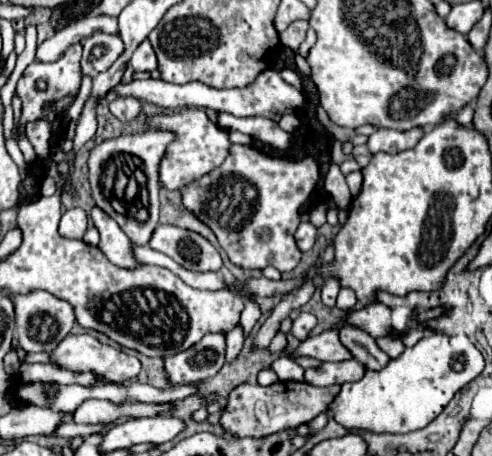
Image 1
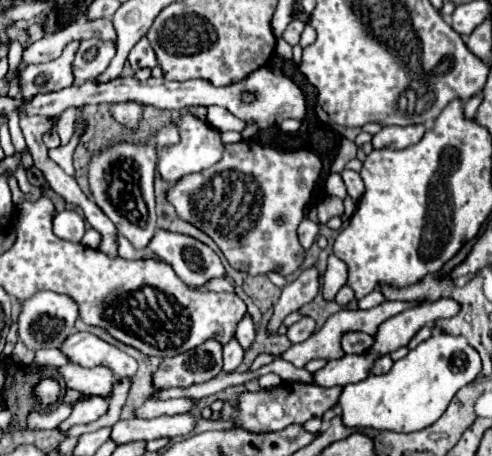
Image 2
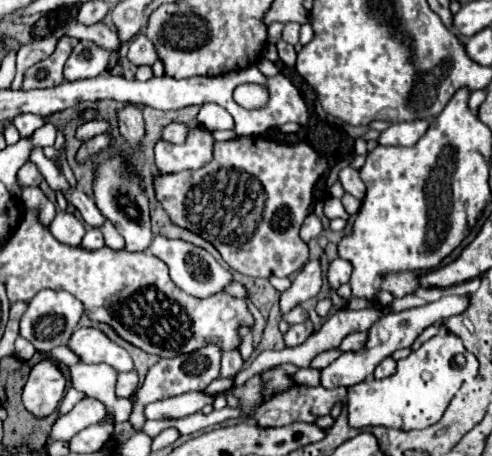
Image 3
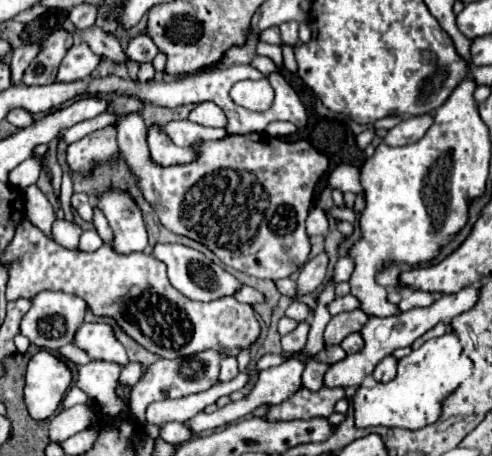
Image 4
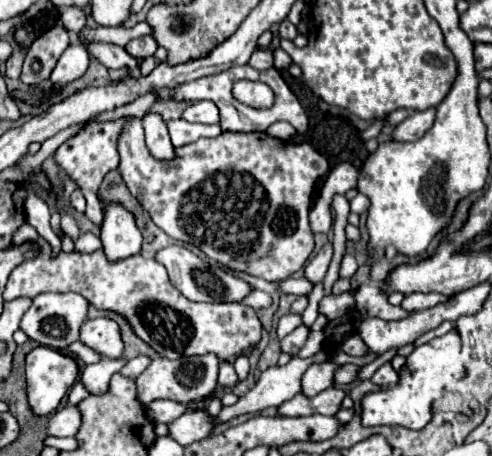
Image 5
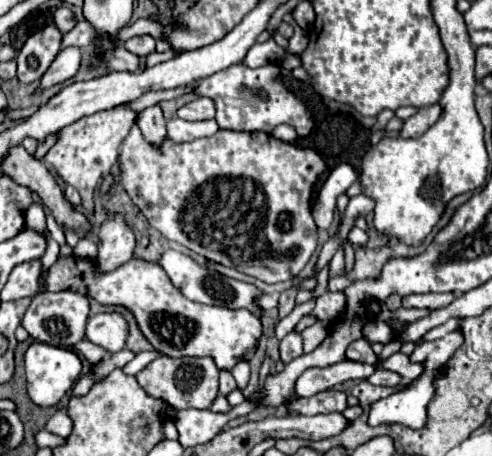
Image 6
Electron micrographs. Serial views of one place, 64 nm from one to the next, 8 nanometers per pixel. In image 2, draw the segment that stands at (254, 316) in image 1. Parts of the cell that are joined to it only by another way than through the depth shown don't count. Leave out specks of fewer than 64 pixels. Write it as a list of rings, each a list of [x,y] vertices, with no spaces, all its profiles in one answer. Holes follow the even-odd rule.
[[[246,312],[244,318],[240,320],[240,324],[236,328],[236,338],[240,340],[242,348],[250,348],[250,344],[254,342],[254,322],[252,322],[250,312]]]

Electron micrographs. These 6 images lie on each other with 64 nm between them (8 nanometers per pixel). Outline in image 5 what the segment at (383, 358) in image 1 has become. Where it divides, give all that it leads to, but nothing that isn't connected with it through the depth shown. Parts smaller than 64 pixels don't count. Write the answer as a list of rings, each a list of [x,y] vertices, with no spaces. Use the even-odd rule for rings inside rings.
[[[352,334],[348,336],[344,342],[342,342],[342,350],[350,356],[364,356],[368,350],[366,350],[366,344],[360,340],[358,334]],[[390,362],[382,364],[382,366],[376,370],[376,374],[372,376],[372,382],[374,382],[374,384],[378,384],[378,386],[396,384],[396,380],[398,380],[398,372],[392,368],[392,364],[390,364]]]

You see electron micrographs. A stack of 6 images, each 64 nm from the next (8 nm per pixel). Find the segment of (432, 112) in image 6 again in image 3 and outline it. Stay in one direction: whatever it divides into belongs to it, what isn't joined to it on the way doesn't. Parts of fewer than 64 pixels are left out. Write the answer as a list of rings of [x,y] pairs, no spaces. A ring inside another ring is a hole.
[[[414,120],[404,124],[392,124],[378,136],[380,146],[414,146],[426,132],[426,120]]]

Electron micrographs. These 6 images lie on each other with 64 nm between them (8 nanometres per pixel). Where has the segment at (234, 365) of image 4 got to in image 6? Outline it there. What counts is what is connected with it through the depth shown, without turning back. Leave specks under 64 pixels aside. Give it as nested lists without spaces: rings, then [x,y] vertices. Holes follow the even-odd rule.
[[[220,370],[220,392],[226,396],[228,392],[236,390],[236,380],[232,376],[232,372],[228,370]]]

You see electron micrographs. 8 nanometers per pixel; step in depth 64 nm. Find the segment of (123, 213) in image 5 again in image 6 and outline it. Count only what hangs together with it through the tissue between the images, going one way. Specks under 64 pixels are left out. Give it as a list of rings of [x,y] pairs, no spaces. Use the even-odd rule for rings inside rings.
[[[122,214],[108,216],[108,220],[100,226],[98,240],[96,262],[100,272],[110,272],[134,256],[136,236]]]

